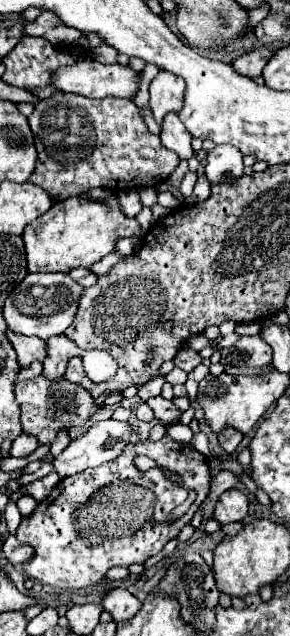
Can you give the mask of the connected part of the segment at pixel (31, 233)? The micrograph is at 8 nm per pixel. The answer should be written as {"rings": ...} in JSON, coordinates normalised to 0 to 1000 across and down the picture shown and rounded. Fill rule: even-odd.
{"rings":[[[286,307],[190,316],[183,325],[148,335],[148,341],[93,354],[79,363],[93,423],[100,429],[238,429],[259,420],[307,423],[321,414],[390,398],[397,382],[417,373],[486,373],[486,357],[472,354],[472,347],[431,341],[410,332],[397,310],[376,310],[362,316],[321,316]]]}

